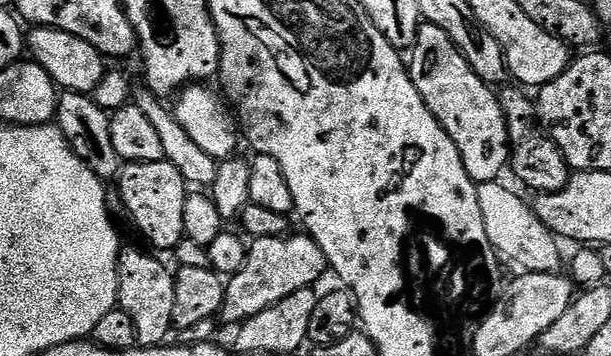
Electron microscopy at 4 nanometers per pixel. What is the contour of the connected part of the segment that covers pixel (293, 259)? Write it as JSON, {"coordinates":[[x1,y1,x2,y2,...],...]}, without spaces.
{"coordinates":[[298,234,261,236,247,247,247,259,243,267,226,280,222,318,227,318,232,325,244,323,253,317,253,313,269,309,269,305,289,297,289,293,297,293,297,289,306,287,314,288,315,282,323,274,328,274,329,264,323,250,310,235]]}

